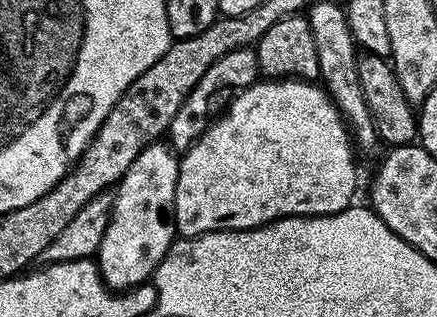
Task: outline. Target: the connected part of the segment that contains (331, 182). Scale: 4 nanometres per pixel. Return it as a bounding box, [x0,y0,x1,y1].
[174,77,358,237]

